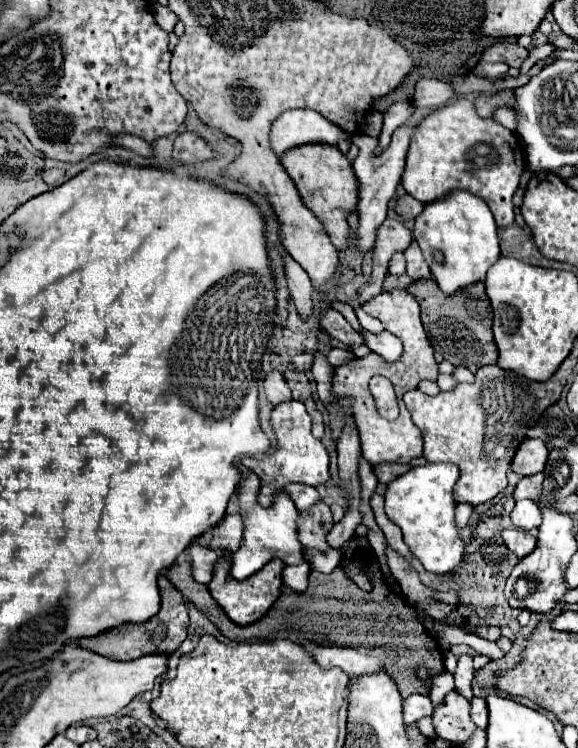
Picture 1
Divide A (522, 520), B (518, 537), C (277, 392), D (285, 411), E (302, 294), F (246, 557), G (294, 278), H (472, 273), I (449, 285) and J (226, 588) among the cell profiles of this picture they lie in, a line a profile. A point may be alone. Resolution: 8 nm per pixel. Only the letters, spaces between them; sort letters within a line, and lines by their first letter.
A
B
C
D
E G
F
H I
J

